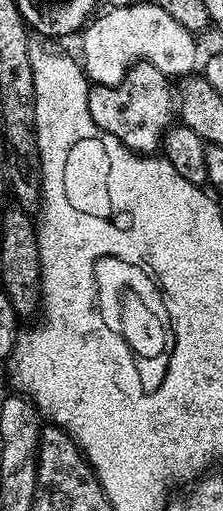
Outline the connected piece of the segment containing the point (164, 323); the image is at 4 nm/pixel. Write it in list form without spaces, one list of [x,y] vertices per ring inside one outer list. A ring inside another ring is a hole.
[[[115,285],[111,293],[100,288],[97,293],[99,315],[114,333],[123,339],[124,346],[129,350],[139,377],[139,384],[144,390],[150,391],[165,379],[169,359],[173,351],[174,335],[171,334],[171,320],[167,314],[167,305],[163,302],[162,293],[152,292],[151,305],[143,298],[139,289],[131,285]]]

